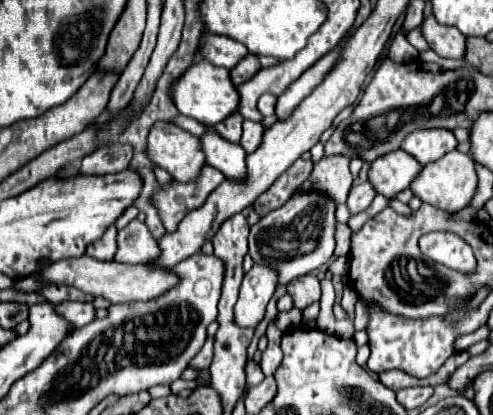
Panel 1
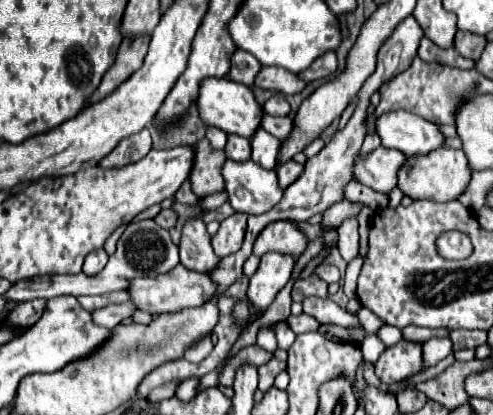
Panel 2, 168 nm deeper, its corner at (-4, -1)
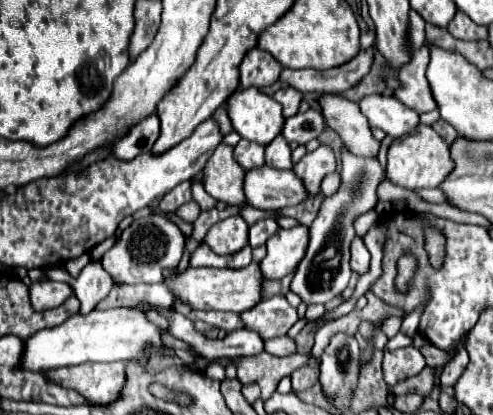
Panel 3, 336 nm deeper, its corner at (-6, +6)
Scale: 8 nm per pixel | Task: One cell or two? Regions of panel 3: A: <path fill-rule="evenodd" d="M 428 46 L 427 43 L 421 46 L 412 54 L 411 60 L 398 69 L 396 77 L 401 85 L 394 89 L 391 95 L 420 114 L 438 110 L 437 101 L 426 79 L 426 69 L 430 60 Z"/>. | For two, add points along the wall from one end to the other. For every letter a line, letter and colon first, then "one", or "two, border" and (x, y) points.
A: one

